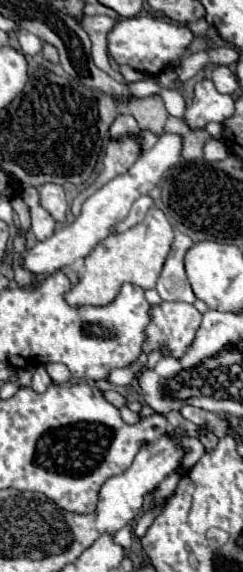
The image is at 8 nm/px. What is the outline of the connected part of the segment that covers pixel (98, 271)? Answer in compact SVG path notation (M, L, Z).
M152 207L144 223L138 223L124 233L112 233L94 247L94 251L86 257L86 271L80 277L80 283L70 289L66 301L72 307L84 305L102 307L116 299L122 283L134 283L140 285L142 289L154 289L162 265L166 261L166 255L172 247L172 241L174 241L172 225L158 207Z

